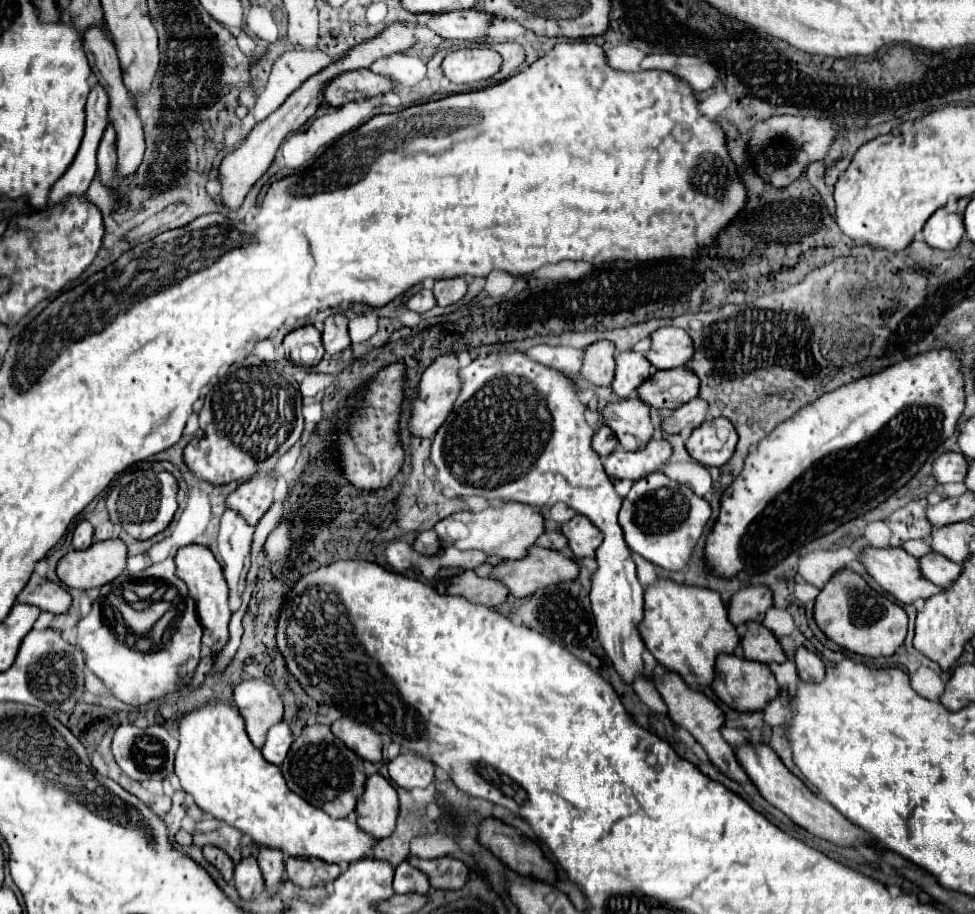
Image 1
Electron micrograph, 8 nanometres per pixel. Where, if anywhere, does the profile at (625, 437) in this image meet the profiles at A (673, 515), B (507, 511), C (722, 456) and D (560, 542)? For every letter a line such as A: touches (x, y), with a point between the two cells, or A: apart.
A: apart
B: apart
C: apart
D: apart

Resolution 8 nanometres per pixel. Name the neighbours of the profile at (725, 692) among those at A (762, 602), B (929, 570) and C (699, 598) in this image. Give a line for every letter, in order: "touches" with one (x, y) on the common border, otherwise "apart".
A: apart
B: apart
C: touches (715, 665)

